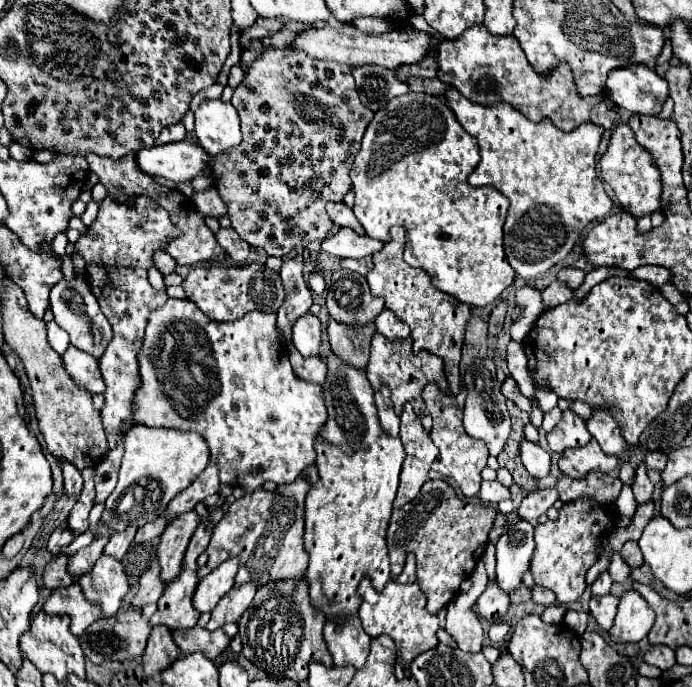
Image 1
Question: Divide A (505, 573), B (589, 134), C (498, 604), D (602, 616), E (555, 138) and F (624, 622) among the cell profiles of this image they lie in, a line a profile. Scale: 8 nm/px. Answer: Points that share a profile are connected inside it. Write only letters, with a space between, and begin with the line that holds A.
A
B E
C
D
F

